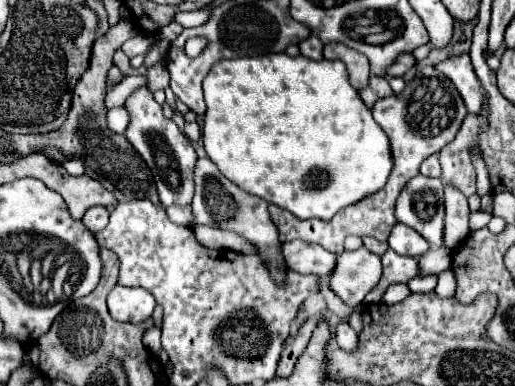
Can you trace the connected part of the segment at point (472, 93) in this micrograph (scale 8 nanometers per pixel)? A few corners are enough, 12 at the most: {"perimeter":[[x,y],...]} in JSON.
{"perimeter":[[468,54],[436,66],[452,80],[468,112],[482,106],[480,82]]}

